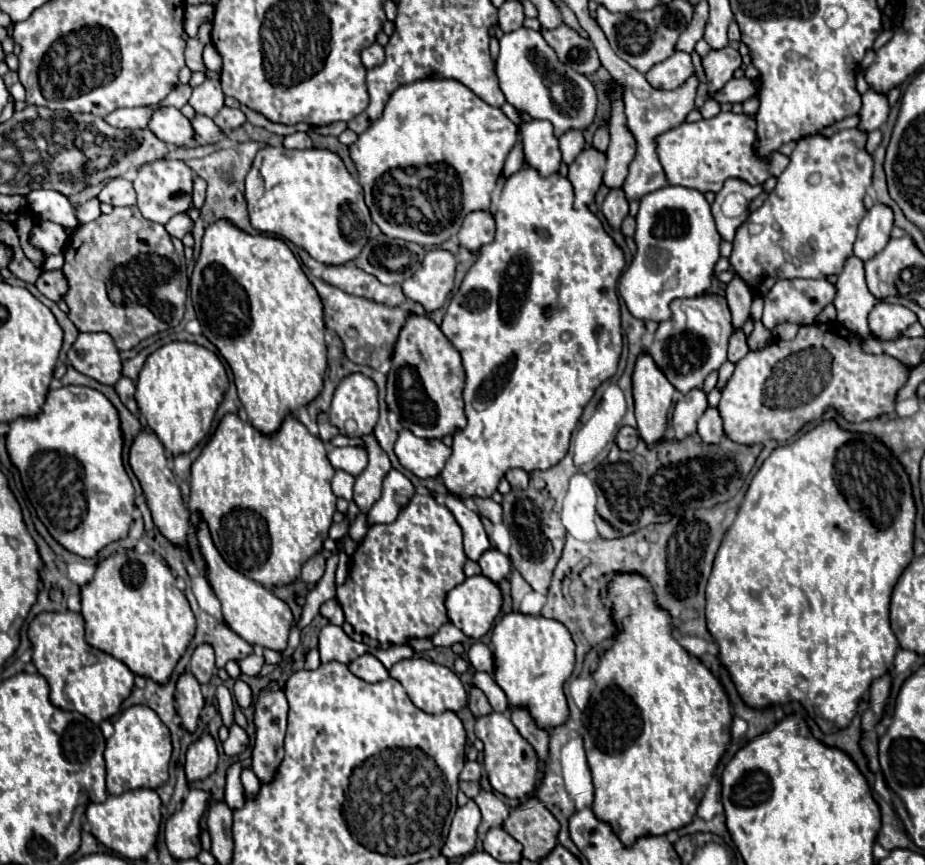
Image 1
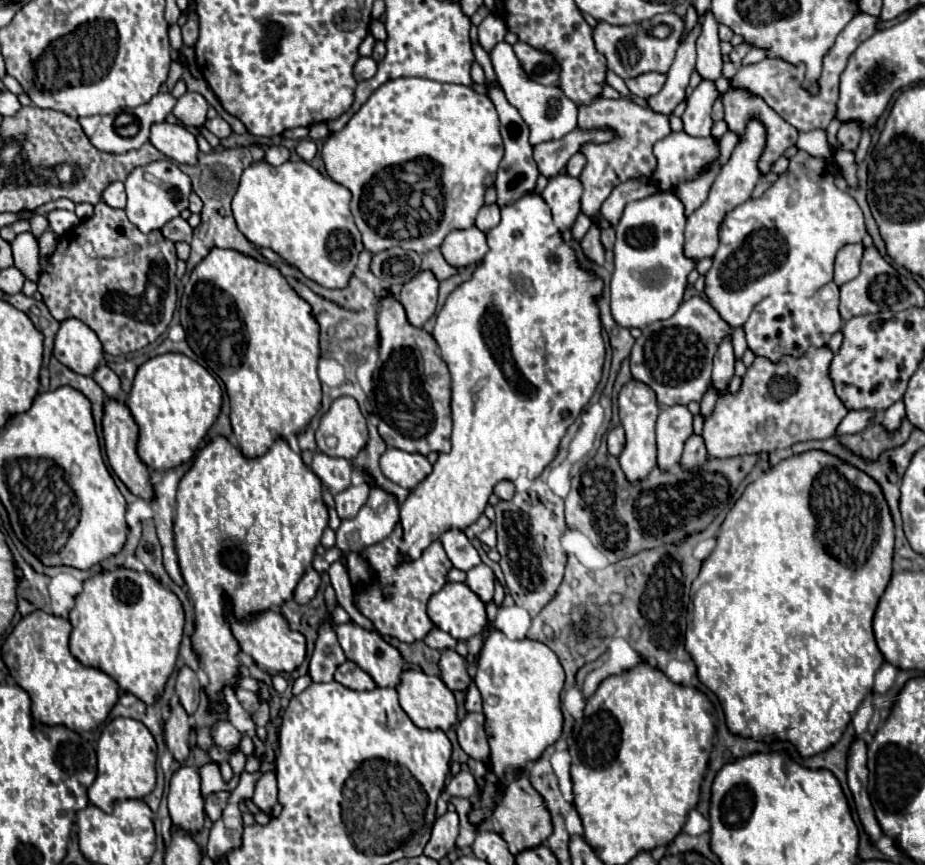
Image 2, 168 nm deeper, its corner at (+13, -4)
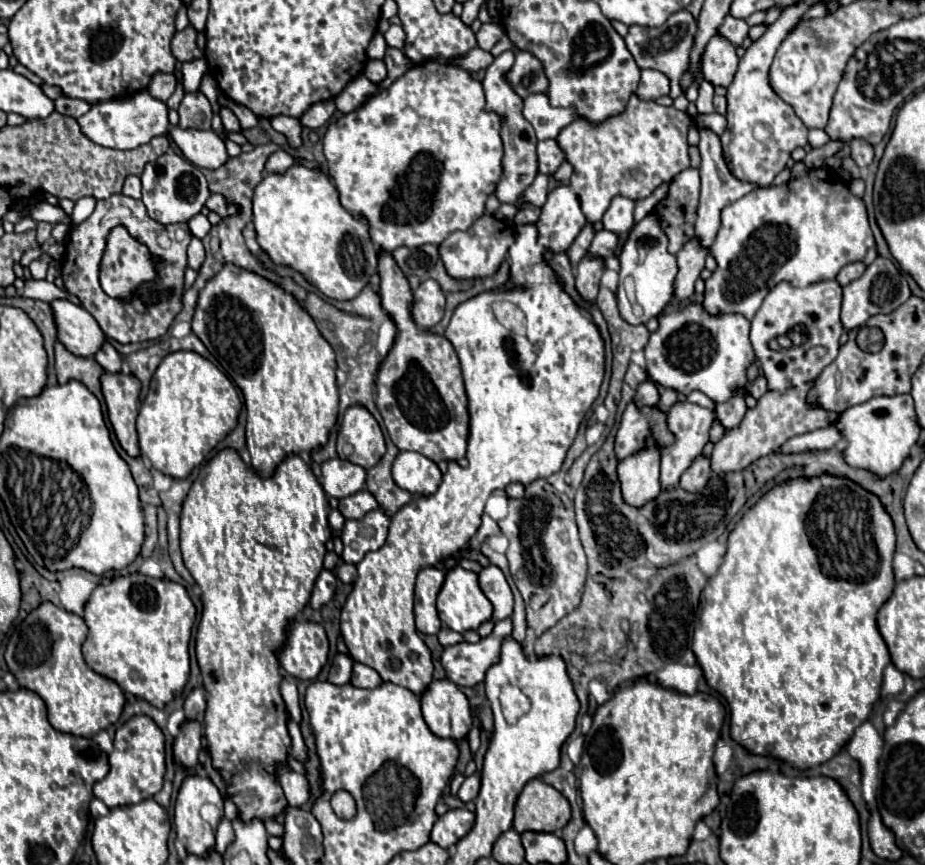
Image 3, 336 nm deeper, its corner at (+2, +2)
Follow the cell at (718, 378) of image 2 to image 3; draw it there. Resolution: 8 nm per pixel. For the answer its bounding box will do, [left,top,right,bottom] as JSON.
[716,387,746,427]

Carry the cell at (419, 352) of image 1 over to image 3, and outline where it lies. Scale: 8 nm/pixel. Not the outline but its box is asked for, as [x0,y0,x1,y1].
[374,251,468,463]

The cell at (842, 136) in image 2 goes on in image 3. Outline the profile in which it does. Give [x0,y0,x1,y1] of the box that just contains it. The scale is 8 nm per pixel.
[850,139,874,167]

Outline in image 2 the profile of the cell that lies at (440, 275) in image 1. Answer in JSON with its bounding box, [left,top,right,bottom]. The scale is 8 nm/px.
[399,271,439,327]

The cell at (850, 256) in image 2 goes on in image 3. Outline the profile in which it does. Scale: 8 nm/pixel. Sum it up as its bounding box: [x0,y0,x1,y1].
[836,261,866,287]

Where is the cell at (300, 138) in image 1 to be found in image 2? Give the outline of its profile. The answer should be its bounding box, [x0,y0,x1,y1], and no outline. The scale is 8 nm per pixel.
[265,145,289,165]

